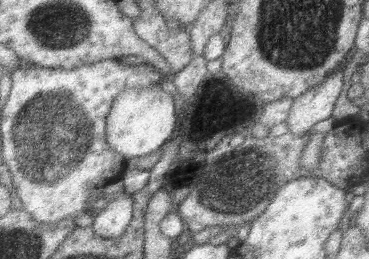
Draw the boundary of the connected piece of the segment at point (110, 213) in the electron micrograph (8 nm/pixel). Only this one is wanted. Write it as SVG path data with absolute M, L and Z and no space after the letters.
M126 192L114 200L110 200L108 208L102 210L96 218L92 228L102 238L122 238L128 234L134 222L134 194L128 196Z

